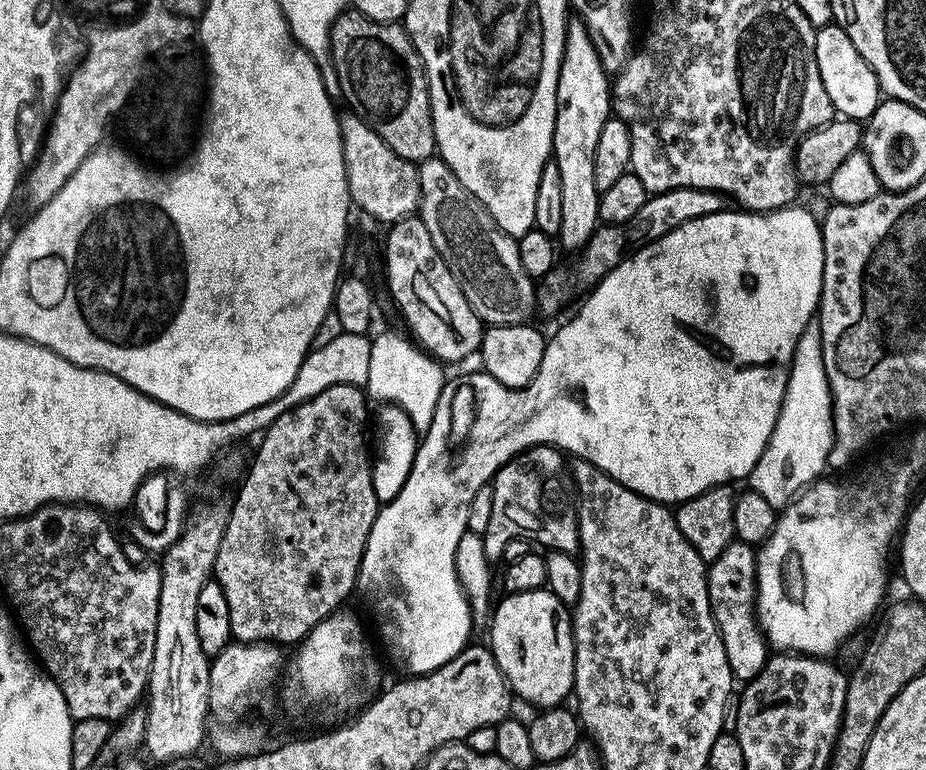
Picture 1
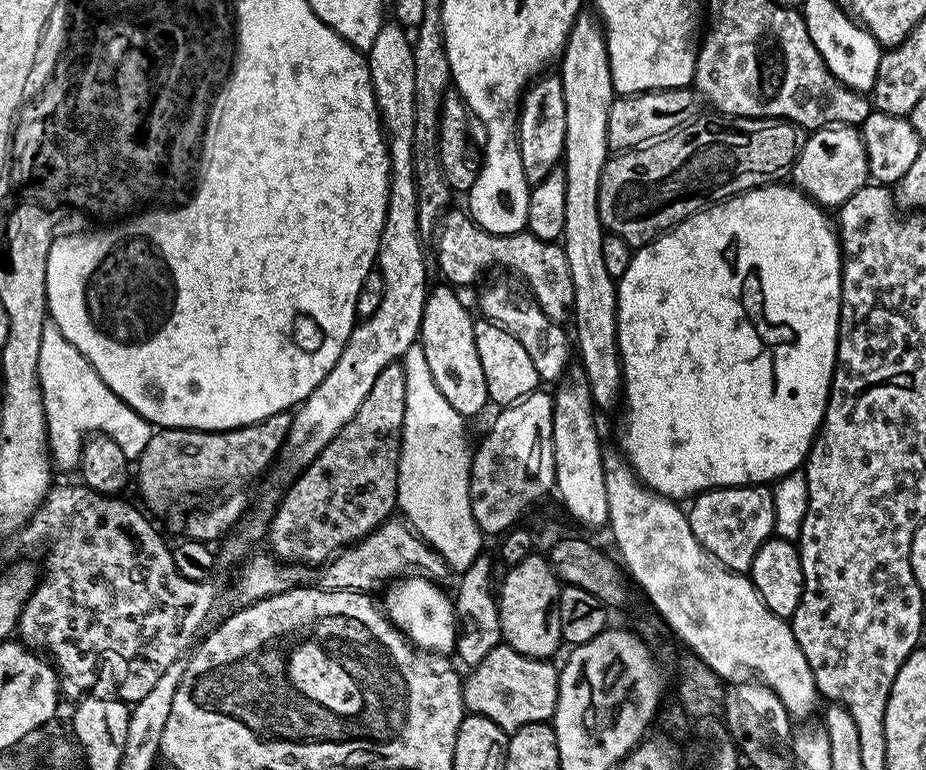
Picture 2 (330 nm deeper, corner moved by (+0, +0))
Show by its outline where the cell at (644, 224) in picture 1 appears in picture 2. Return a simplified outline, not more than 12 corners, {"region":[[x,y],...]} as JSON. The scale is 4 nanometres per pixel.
{"region":[[859,127],[815,129],[790,180],[825,210],[869,183]]}

